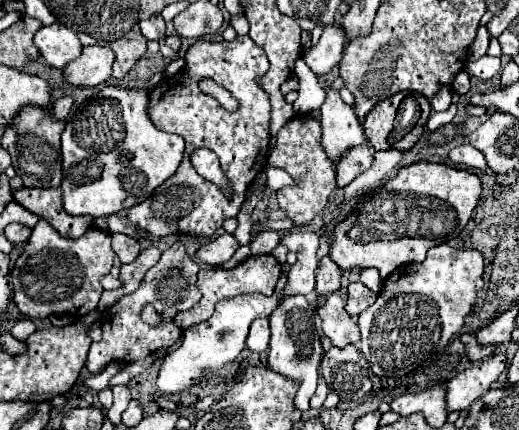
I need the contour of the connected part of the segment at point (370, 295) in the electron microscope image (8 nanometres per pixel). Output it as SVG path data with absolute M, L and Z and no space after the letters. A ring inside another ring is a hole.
M352 282L348 286L348 304L346 304L346 312L356 320L360 312L364 312L368 306L374 304L376 300L376 292L368 290L362 282Z

